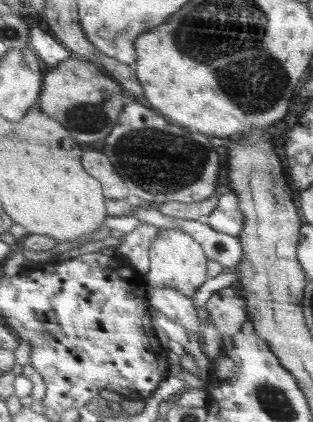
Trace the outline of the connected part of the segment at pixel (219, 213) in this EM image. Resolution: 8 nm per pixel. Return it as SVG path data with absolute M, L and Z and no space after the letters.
M228 190L220 194L217 210L205 220L213 229L235 237L239 237L247 227L247 216L241 210L240 197Z

